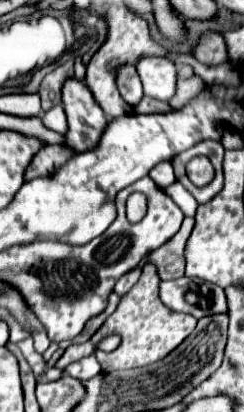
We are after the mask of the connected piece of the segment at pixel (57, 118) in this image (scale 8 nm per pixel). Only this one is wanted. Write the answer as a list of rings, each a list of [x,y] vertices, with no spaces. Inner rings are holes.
[[[57,105],[55,109],[49,109],[45,115],[43,115],[43,123],[47,123],[47,127],[59,131],[59,133],[65,133],[67,131],[67,117],[65,117],[65,109],[61,105]]]

